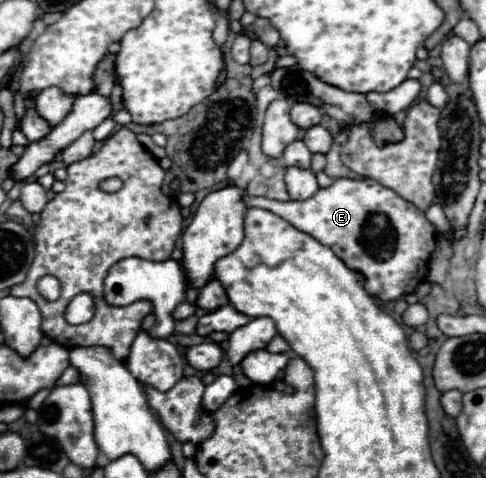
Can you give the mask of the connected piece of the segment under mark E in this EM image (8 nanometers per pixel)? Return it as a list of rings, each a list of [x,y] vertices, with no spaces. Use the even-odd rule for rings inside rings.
[[[335,178],[331,186],[319,188],[315,196],[303,202],[295,202],[295,200],[277,202],[277,200],[269,200],[263,196],[249,196],[249,194],[243,194],[243,202],[247,206],[267,208],[279,214],[301,232],[307,232],[309,236],[317,238],[321,244],[329,246],[349,268],[355,268],[365,276],[367,280],[365,290],[371,296],[379,296],[379,300],[383,302],[397,300],[399,296],[413,292],[419,280],[423,280],[427,274],[427,260],[431,256],[431,248],[435,248],[433,224],[427,220],[423,210],[409,204],[393,190],[383,188],[375,180]],[[375,212],[385,214],[393,230],[385,230],[379,240],[371,240],[367,250],[363,246],[361,232],[365,220]]]

